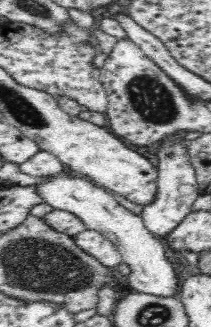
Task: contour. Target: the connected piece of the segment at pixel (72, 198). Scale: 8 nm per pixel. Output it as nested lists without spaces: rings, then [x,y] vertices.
[[[70,170],[39,177],[41,182],[35,186],[43,203],[49,204],[54,209],[64,210],[70,216],[79,217],[82,227],[104,234],[115,244],[122,254],[122,262],[131,269],[128,280],[134,291],[155,296],[178,294],[179,280],[174,273],[173,264],[165,258],[164,241],[147,230],[140,215],[117,203],[109,190],[96,186],[85,177],[73,174]]]

